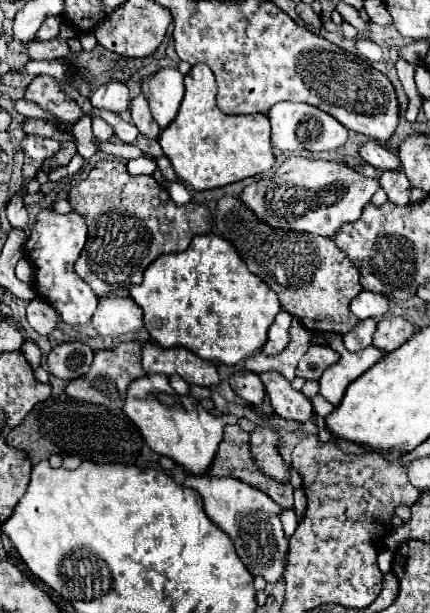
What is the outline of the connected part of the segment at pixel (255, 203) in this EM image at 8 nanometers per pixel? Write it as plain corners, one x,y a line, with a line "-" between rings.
289,156
279,170
249,184
241,200
269,226
297,232
315,232
319,236
335,234
345,222
355,222
363,206
379,190
379,182
335,160

